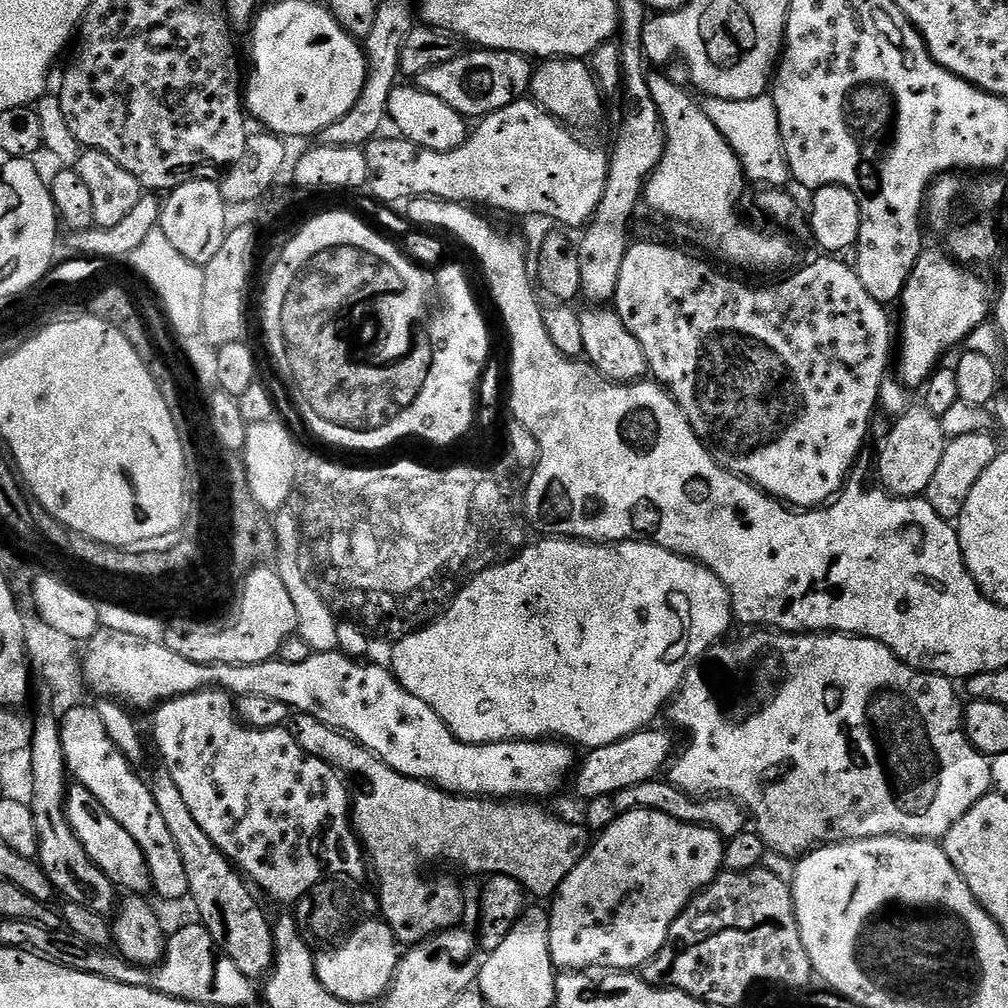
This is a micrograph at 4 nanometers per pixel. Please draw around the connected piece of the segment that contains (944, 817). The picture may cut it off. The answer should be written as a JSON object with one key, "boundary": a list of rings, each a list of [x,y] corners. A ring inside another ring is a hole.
{"boundary":[[[752,630],[744,641],[725,639],[723,642],[717,642],[693,664],[692,669],[686,674],[684,681],[681,682],[680,688],[676,691],[675,696],[670,701],[670,713],[672,720],[680,728],[685,728],[692,735],[692,741],[684,748],[684,753],[675,757],[671,765],[672,776],[671,783],[681,788],[684,792],[693,794],[731,794],[739,800],[741,805],[756,819],[754,824],[755,831],[759,832],[765,845],[771,851],[782,854],[783,856],[795,857],[797,854],[803,854],[821,844],[835,842],[838,840],[857,840],[858,838],[872,838],[874,836],[919,836],[921,840],[939,841],[978,802],[982,797],[993,791],[992,787],[992,762],[983,752],[979,752],[974,745],[968,740],[968,733],[964,730],[964,708],[960,704],[960,696],[956,693],[957,685],[949,680],[947,676],[937,676],[934,672],[921,672],[911,668],[909,664],[904,664],[895,656],[885,644],[878,643],[877,640],[867,640],[864,636],[850,636],[846,632],[777,632],[775,630]]]}

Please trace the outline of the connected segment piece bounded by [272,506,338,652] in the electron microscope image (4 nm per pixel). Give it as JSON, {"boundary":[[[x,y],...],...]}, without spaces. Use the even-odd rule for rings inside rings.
{"boundary":[[[282,506],[272,514],[272,528],[276,534],[276,555],[274,557],[274,567],[282,584],[289,591],[290,598],[293,599],[295,618],[297,625],[297,635],[306,641],[313,652],[332,652],[337,649],[337,626],[338,622],[332,614],[331,605],[326,604],[319,592],[308,582],[308,578],[302,568],[300,550],[302,540],[301,521],[291,509]]]}

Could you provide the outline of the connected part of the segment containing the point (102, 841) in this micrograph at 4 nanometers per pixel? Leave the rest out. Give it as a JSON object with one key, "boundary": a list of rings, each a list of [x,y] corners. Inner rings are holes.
{"boundary":[[[73,783],[69,787],[64,809],[68,815],[70,826],[74,830],[74,834],[78,834],[78,840],[82,842],[86,854],[90,854],[90,858],[102,870],[102,874],[106,874],[106,878],[110,878],[110,882],[115,884],[117,889],[128,894],[152,892],[152,878],[146,864],[146,854],[142,854],[142,846],[138,846],[138,842],[134,842],[134,838],[130,838],[130,833],[119,822],[114,822],[114,818],[110,818],[110,814],[106,814],[106,810],[98,802],[98,798],[94,798],[94,794],[90,794],[90,790],[86,790],[86,786]]]}

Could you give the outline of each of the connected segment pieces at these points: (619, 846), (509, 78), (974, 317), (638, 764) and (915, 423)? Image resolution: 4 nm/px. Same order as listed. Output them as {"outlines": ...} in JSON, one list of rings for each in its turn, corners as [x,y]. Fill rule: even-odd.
{"outlines":[[[[634,808],[630,812],[621,812],[607,828],[599,833],[600,841],[593,843],[588,852],[577,859],[574,870],[562,882],[551,901],[552,908],[548,912],[548,937],[550,938],[550,958],[553,965],[560,970],[575,970],[578,968],[623,968],[625,970],[640,970],[649,962],[655,960],[658,953],[668,941],[670,926],[675,922],[684,907],[693,896],[708,887],[724,868],[725,841],[712,828],[702,824],[687,824],[678,818],[670,818],[661,812],[652,812],[649,808]]],[[[486,48],[461,51],[450,62],[426,70],[418,78],[418,87],[434,98],[442,98],[459,116],[483,118],[510,106],[510,102],[525,99],[532,86],[534,64],[521,52],[493,52]]],[[[921,251],[918,262],[910,274],[904,287],[902,305],[904,304],[904,321],[900,324],[900,373],[898,379],[909,390],[919,389],[936,371],[940,360],[955,344],[963,345],[968,335],[979,324],[989,319],[990,309],[994,300],[988,297],[988,284],[976,272],[971,272],[971,267],[949,258],[943,251]]],[[[649,727],[643,732],[622,738],[608,746],[593,748],[588,756],[579,761],[576,776],[576,788],[587,798],[611,795],[624,788],[641,784],[647,780],[657,779],[660,767],[673,759],[672,736],[664,728]],[[669,759],[669,760],[668,760]],[[668,760],[668,761],[667,761]],[[580,772],[580,773],[579,773]]],[[[910,406],[891,423],[892,429],[881,442],[880,457],[876,460],[880,480],[884,483],[881,484],[883,491],[890,492],[893,496],[923,497],[942,458],[946,443],[940,417],[930,414],[930,410],[922,406]]]]}

